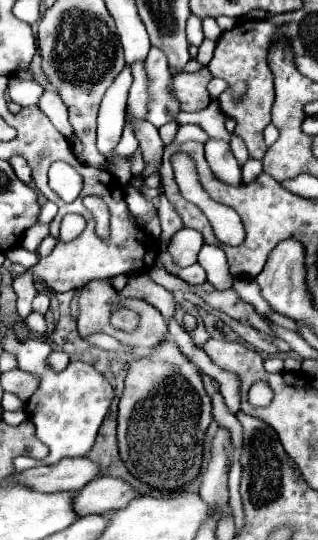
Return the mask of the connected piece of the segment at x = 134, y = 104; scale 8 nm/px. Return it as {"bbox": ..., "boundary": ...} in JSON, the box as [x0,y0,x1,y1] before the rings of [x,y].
{"bbox":[128,62,148,120],"boundary":[[[136,62],[132,66],[132,74],[134,74],[134,84],[132,84],[130,96],[128,96],[130,114],[144,120],[144,116],[146,116],[146,100],[148,100],[148,78],[144,74],[144,64]]]}

